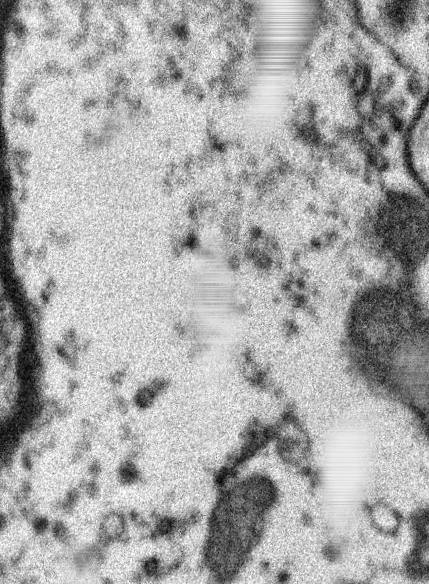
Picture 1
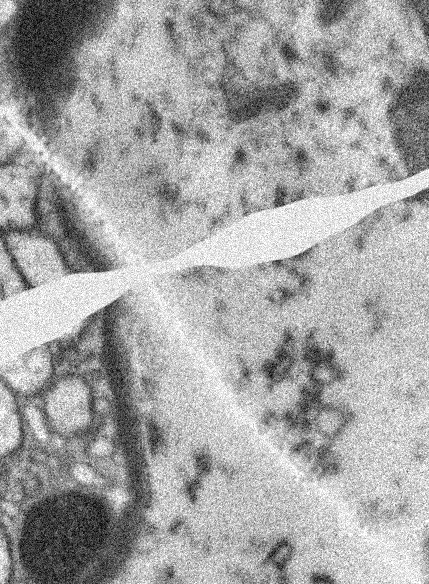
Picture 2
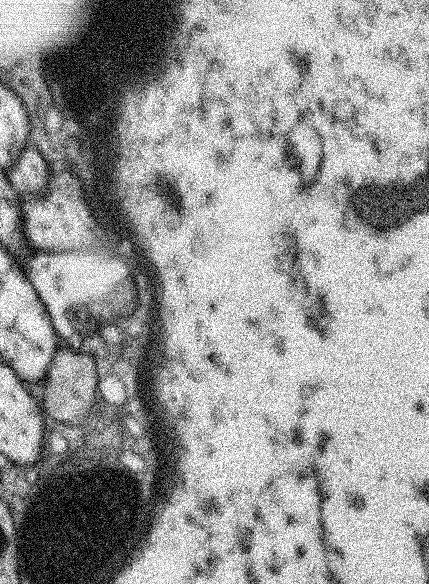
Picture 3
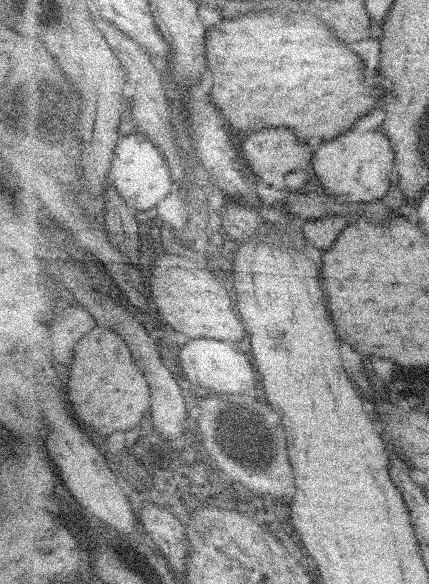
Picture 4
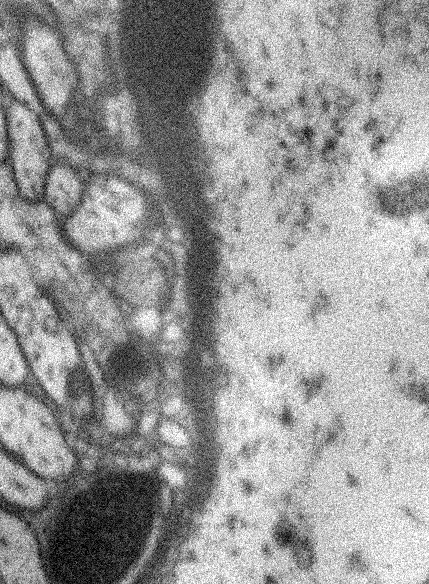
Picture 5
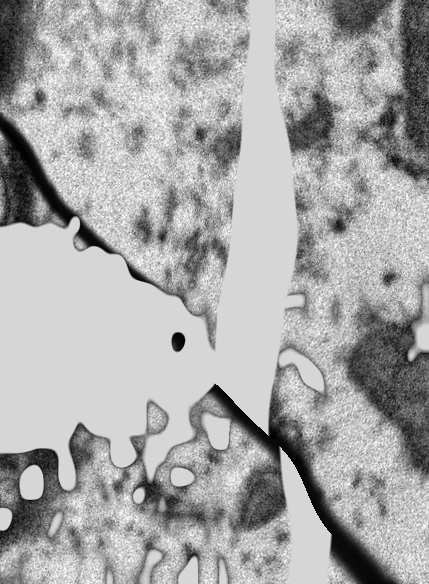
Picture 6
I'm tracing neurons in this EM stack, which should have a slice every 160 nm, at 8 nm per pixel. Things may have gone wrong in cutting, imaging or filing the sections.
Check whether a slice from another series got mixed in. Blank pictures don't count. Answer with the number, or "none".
4

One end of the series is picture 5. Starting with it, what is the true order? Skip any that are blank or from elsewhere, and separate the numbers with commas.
5, 3, 2, 6, 1

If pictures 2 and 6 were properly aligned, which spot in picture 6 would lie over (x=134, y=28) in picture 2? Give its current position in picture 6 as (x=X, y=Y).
(x=114, y=68)

